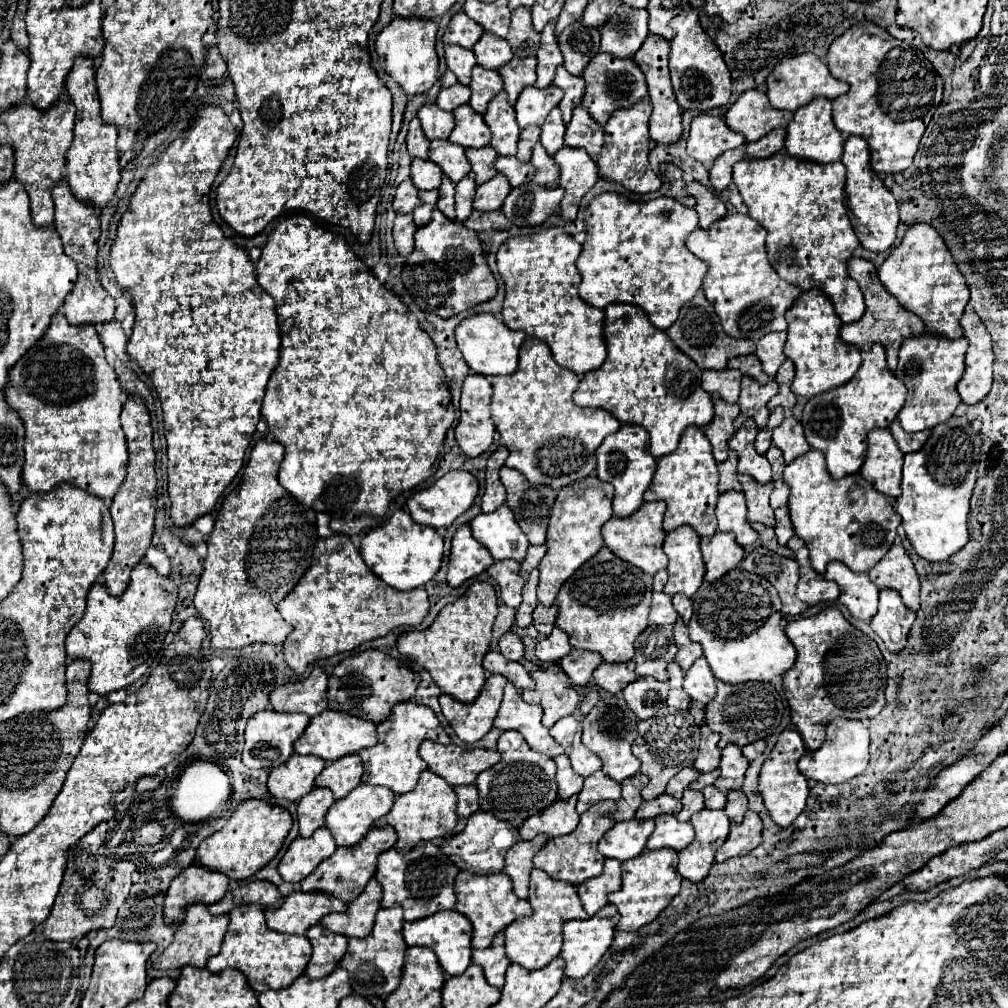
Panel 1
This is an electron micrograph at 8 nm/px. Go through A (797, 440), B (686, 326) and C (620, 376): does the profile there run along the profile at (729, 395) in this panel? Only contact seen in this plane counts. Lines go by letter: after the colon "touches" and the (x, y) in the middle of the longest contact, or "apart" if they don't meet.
A: apart
B: touches (714, 369)
C: touches (702, 385)

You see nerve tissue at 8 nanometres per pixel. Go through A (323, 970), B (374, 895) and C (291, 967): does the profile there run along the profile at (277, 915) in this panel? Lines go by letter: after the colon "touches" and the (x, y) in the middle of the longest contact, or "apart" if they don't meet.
A: touches (312, 926)
B: touches (333, 912)
C: touches (277, 930)

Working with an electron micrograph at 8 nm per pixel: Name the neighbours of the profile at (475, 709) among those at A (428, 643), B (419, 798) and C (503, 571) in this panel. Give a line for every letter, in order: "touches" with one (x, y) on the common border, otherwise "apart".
A: touches (465, 702)
B: apart
C: apart

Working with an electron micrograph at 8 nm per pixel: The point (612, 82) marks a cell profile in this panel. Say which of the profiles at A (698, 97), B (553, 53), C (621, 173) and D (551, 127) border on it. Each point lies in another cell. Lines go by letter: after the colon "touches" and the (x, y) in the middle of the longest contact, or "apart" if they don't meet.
A: apart
B: apart
C: touches (623, 107)
D: apart

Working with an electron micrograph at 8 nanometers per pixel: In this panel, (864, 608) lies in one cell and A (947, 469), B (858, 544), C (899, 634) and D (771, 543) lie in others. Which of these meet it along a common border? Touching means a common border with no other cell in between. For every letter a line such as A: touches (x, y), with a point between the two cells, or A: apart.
A: apart
B: touches (846, 566)
C: touches (877, 606)
D: apart

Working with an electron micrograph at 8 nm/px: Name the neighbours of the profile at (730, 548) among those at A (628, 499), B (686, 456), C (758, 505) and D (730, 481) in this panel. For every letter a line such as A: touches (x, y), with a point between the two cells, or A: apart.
A: apart
B: touches (710, 535)
C: apart
D: apart

